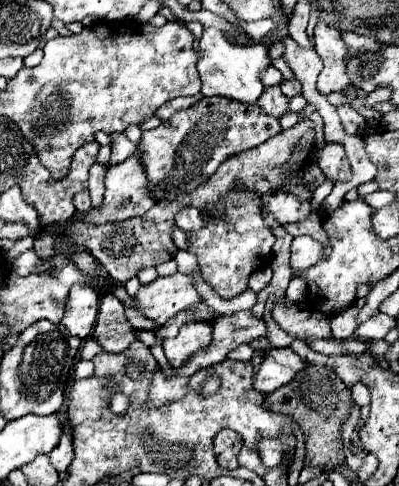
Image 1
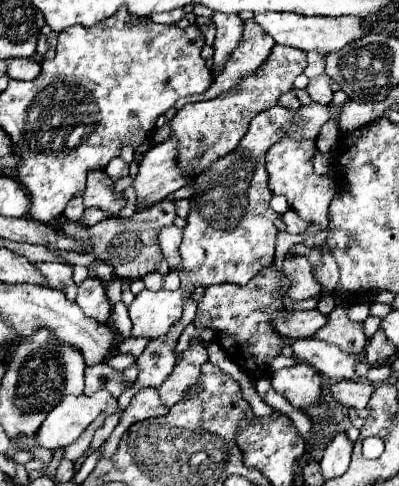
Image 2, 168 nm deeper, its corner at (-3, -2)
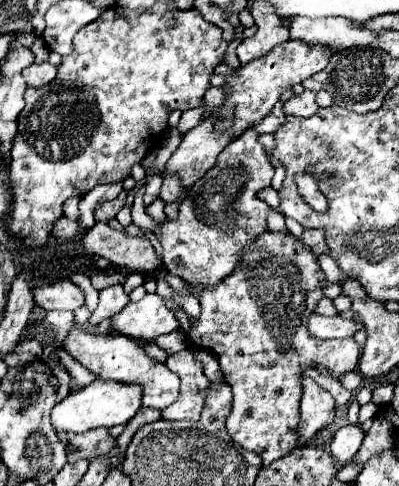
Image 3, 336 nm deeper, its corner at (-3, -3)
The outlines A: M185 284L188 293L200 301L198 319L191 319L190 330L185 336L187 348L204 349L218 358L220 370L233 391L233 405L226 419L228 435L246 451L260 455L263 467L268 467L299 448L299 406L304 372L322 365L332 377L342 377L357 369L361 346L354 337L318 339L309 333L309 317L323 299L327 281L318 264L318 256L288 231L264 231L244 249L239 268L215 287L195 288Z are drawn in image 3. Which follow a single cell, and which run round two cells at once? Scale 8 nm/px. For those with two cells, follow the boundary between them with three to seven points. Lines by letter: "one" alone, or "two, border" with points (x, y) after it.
A: one

